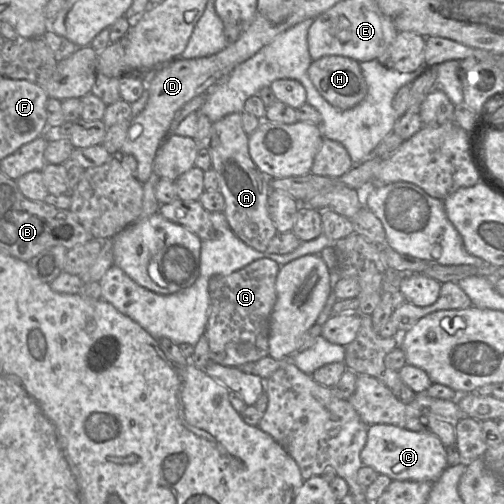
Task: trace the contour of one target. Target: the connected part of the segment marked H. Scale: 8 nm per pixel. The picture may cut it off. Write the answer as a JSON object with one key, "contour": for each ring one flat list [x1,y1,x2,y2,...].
{"contour":[[325,56,312,61,308,76,320,95,340,110,355,107,367,95,359,62,345,56]]}

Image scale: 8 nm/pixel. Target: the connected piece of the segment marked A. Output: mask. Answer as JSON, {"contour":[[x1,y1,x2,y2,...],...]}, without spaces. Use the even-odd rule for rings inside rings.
{"contour":[[240,113,228,114,212,123,208,150,212,168,219,178,219,191,225,200,224,215,233,233,246,245,259,252,266,252,270,241,277,235,267,208,270,179,255,165,248,149,249,135,242,127]]}

